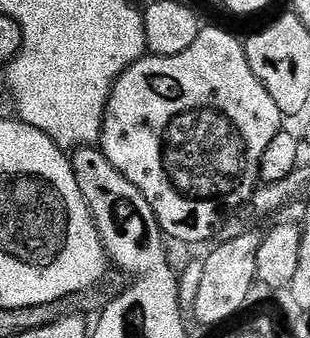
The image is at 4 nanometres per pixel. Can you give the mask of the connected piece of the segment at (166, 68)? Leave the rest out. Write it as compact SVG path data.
M205 26L202 27L199 38L195 38L195 42L191 42L191 46L183 50L183 54L174 56L146 54L114 82L113 88L109 91L109 101L105 106L99 147L107 158L107 162L111 162L111 166L115 166L115 170L119 170L119 174L123 174L123 178L127 178L127 182L134 184L139 194L147 198L162 233L170 241L181 240L177 242L188 246L204 240L213 240L218 235L218 229L225 219L252 198L261 180L261 159L263 154L267 154L267 146L271 146L271 138L275 138L282 132L283 124L281 123L283 123L283 117L279 106L275 106L271 94L267 94L267 86L263 86L263 82L255 78L255 70L251 70L247 62L244 43L240 39L237 41L231 33L224 32L221 28Z

